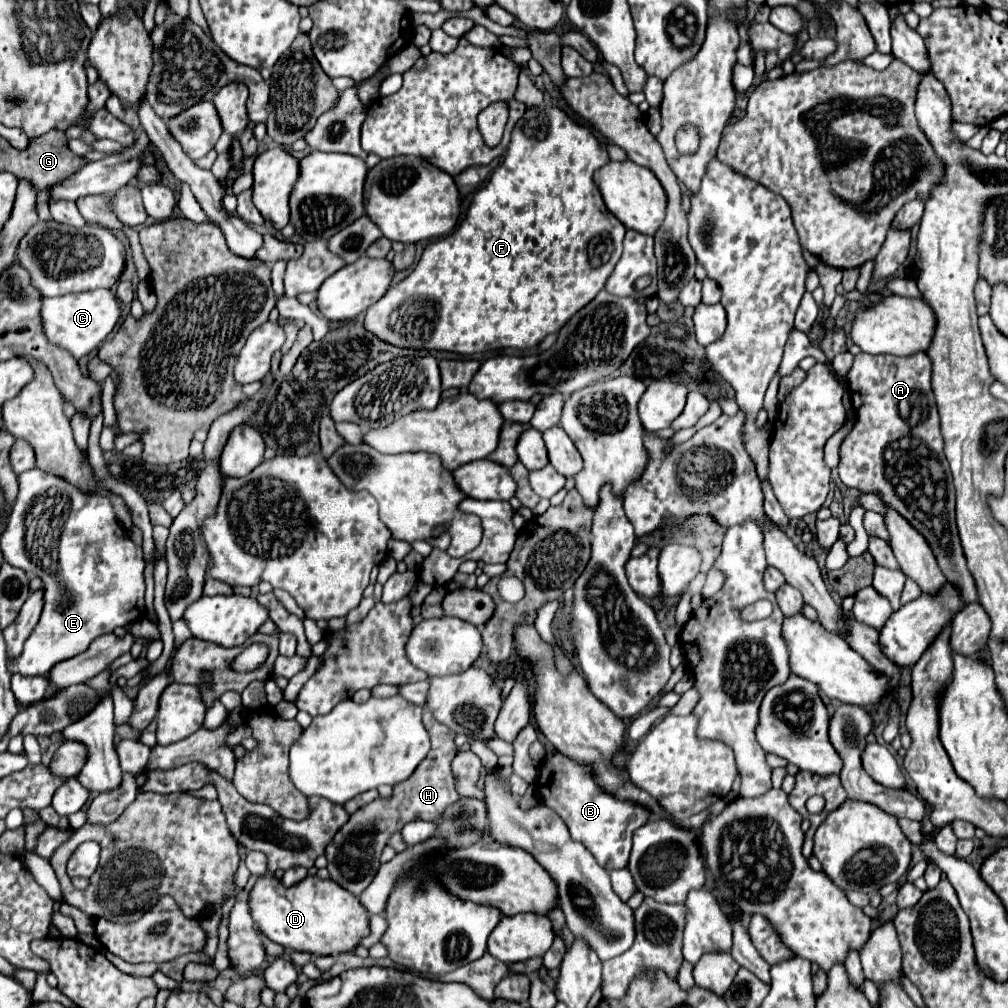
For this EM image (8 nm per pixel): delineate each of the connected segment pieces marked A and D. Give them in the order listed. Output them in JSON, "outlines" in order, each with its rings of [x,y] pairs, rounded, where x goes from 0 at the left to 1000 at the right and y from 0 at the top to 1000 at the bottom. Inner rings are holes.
{"outlines":[[[[853,349],[847,354],[847,361],[841,367],[841,381],[843,381],[843,397],[849,413],[847,427],[839,433],[833,444],[833,476],[843,482],[851,484],[857,490],[867,490],[877,500],[885,502],[893,512],[897,512],[919,536],[925,544],[929,558],[938,571],[940,579],[944,579],[952,587],[952,595],[956,599],[970,597],[970,587],[966,573],[958,562],[958,552],[954,548],[948,512],[946,512],[946,480],[938,452],[935,450],[935,431],[933,431],[933,417],[927,399],[927,391],[923,385],[925,375],[925,359],[919,349],[911,349],[909,353],[889,355],[889,353],[865,353]]],[[[260,869],[250,881],[246,895],[258,925],[286,942],[308,944],[312,948],[341,946],[351,944],[357,933],[367,927],[367,909],[363,901],[351,887],[337,881],[331,873],[306,869],[306,873],[300,873],[290,881],[282,881],[276,871]]]]}

